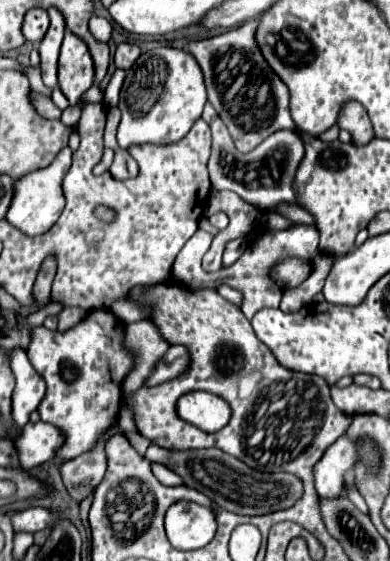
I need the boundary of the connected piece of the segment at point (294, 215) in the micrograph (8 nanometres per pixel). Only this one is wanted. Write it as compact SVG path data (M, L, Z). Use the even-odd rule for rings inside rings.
M285 203L279 204L275 212L298 224L315 224L315 219L313 216L311 216L310 213L297 205Z

